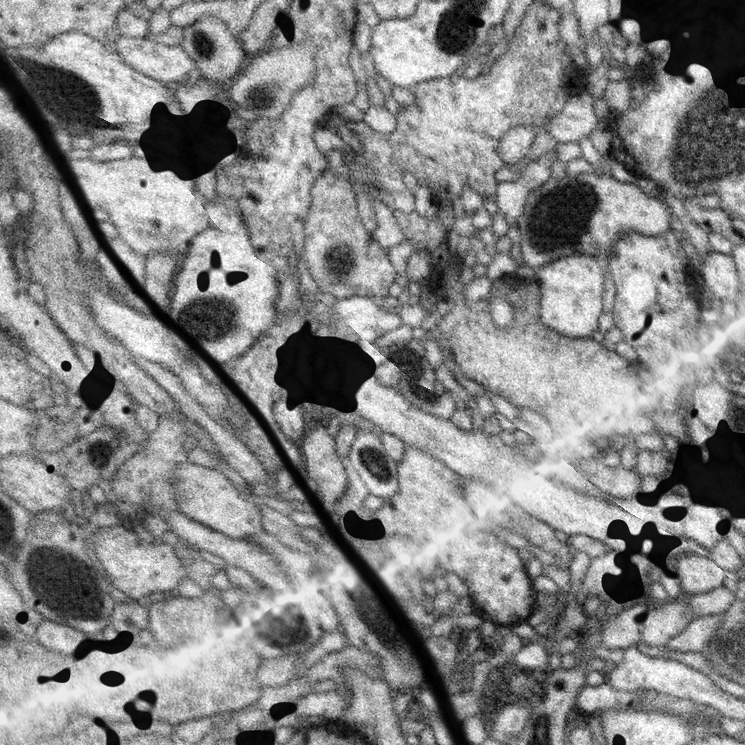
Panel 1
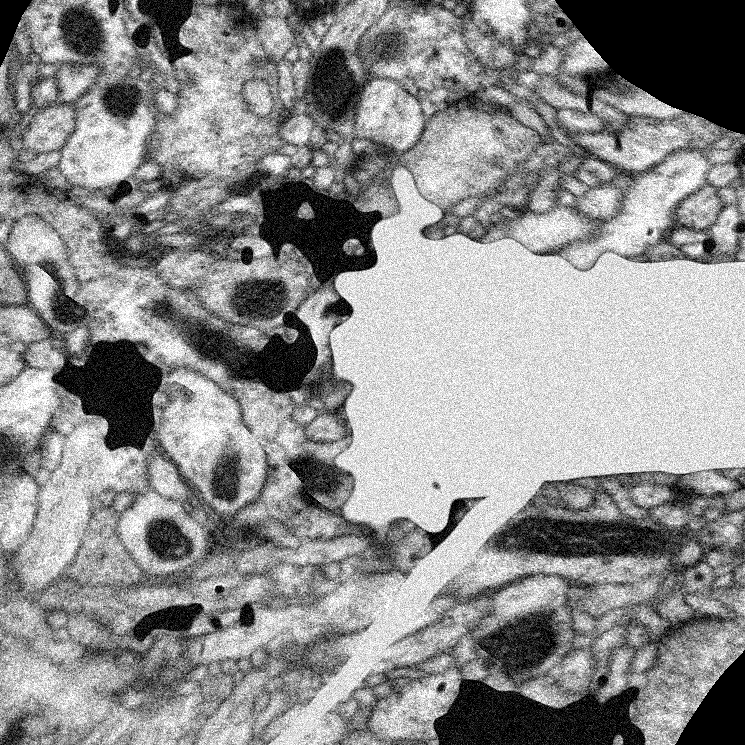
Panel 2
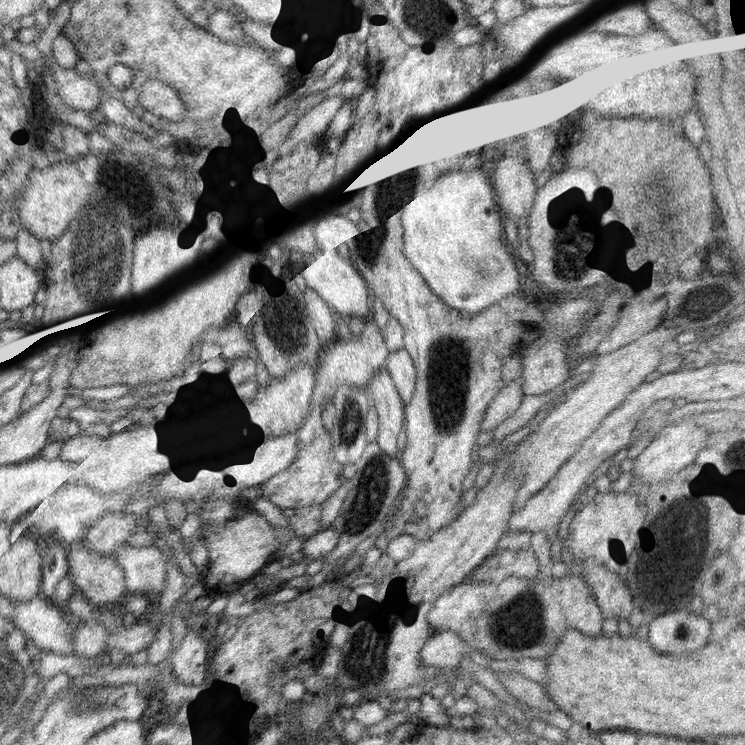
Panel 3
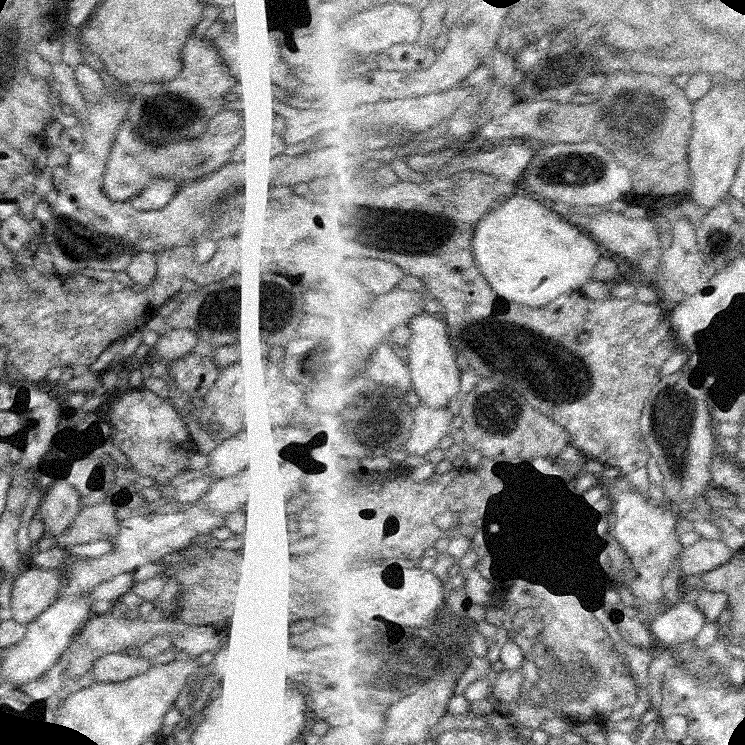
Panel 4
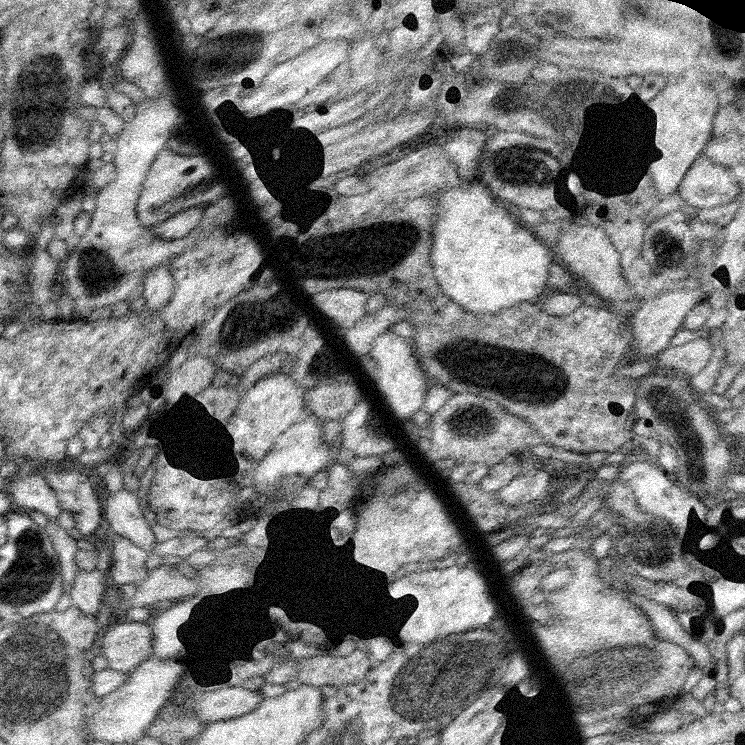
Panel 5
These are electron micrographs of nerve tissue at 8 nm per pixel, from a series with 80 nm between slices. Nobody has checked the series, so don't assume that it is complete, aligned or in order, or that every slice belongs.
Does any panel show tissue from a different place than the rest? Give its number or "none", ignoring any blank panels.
none

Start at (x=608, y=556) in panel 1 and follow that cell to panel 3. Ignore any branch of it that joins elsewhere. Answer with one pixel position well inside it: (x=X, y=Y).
(x=144, y=570)

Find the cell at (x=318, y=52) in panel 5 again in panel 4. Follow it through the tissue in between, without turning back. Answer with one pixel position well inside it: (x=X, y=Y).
(x=376, y=29)

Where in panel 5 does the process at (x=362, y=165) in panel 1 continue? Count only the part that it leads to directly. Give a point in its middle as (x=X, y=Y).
(x=614, y=674)

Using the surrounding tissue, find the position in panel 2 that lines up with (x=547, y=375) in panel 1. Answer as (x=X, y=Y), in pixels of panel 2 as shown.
(x=445, y=169)

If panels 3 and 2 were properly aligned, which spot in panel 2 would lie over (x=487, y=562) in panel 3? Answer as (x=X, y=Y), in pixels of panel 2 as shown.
(x=474, y=598)

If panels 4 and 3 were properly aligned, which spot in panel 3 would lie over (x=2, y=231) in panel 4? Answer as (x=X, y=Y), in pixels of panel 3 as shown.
(x=349, y=739)

